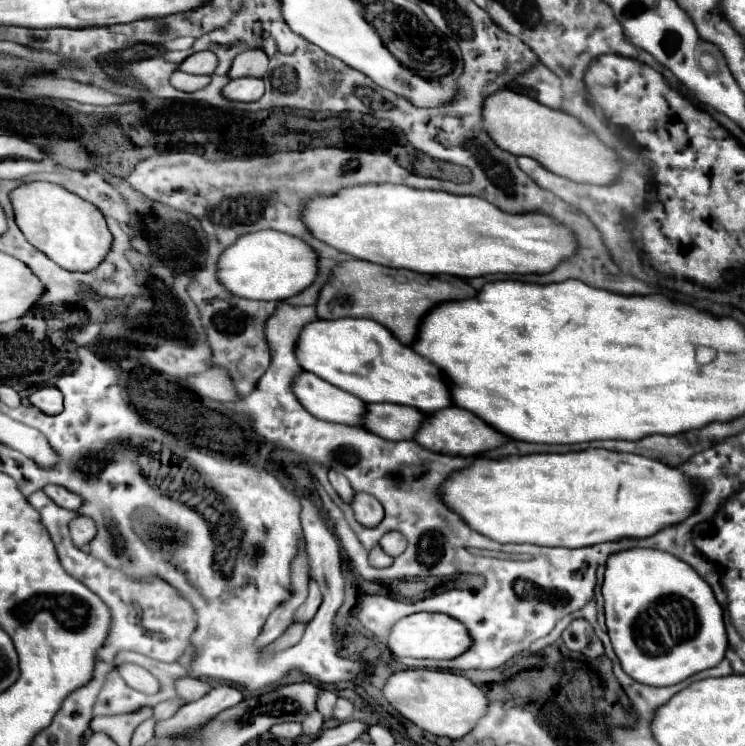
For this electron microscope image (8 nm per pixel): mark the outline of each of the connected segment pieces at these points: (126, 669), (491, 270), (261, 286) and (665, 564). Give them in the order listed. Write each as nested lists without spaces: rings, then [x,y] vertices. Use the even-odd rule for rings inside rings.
[[[120,664],[118,666],[120,676],[128,682],[128,686],[132,686],[138,692],[144,694],[156,694],[160,692],[160,682],[156,676],[152,676],[146,668],[142,666],[134,666],[134,664]]]
[[[366,184],[344,188],[334,196],[318,196],[304,206],[302,220],[316,238],[360,260],[390,268],[408,268],[422,274],[452,274],[476,278],[486,274],[548,274],[560,258],[576,254],[576,234],[548,214],[508,214],[484,198],[456,196],[450,192],[416,190],[398,184]]]
[[[278,230],[240,236],[218,260],[220,282],[236,296],[250,300],[286,300],[306,290],[318,276],[318,254],[300,238]]]
[[[632,548],[610,556],[606,562],[602,594],[606,600],[604,612],[612,648],[622,668],[636,682],[648,686],[672,686],[690,678],[692,674],[718,666],[724,658],[728,636],[722,608],[716,602],[712,588],[676,556],[652,548]]]

